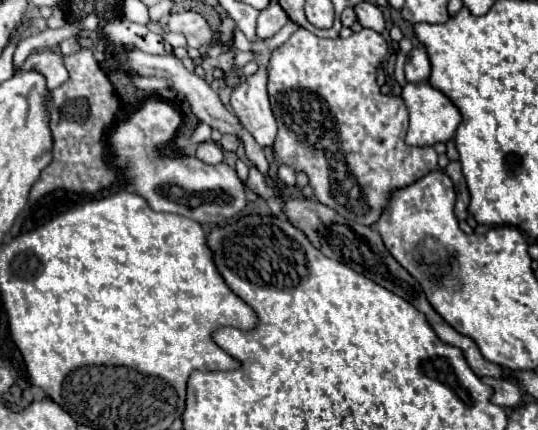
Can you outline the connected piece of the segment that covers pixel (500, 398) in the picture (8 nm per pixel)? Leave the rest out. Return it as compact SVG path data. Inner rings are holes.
M481 378L487 386L493 388L493 398L491 402L495 402L497 406L517 406L521 402L521 390L517 388L515 382L511 380L503 380L503 378Z

